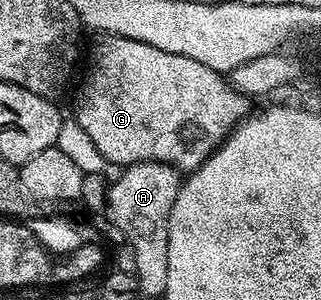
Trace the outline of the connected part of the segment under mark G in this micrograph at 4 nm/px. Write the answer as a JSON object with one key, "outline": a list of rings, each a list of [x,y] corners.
{"outline":[[[106,35],[98,40],[101,41],[93,48],[93,57],[89,60],[89,73],[86,74],[85,81],[81,84],[81,93],[77,96],[75,119],[79,126],[83,126],[83,130],[87,130],[87,138],[91,138],[91,142],[95,142],[95,150],[99,150],[99,154],[103,154],[103,158],[107,158],[113,164],[128,166],[154,160],[160,164],[169,164],[182,174],[196,172],[197,167],[210,154],[217,151],[222,140],[230,135],[246,116],[250,115],[250,97],[237,91],[222,73],[203,66],[203,62],[195,62],[195,58],[183,58],[183,54],[167,54],[167,50],[159,50],[155,46],[147,46],[147,42],[135,42],[131,38],[123,38],[122,36]]]}

